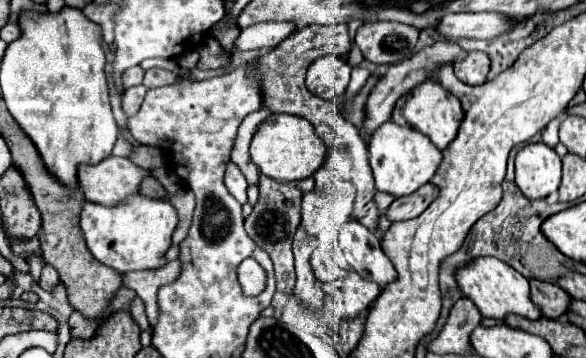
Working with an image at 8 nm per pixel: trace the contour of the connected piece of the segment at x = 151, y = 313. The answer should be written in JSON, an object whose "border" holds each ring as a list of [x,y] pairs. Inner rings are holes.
{"border":[[[170,261],[158,269],[144,269],[144,271],[130,271],[124,275],[124,285],[134,289],[138,297],[146,305],[146,315],[150,329],[154,329],[158,321],[158,303],[156,303],[156,291],[160,285],[166,285],[168,281],[174,281],[180,273],[180,263]]]}

